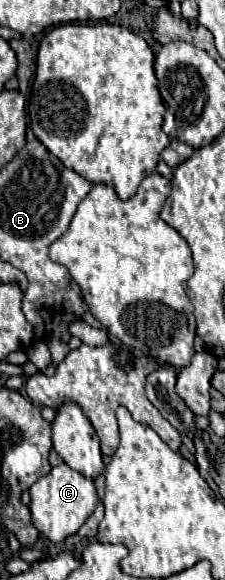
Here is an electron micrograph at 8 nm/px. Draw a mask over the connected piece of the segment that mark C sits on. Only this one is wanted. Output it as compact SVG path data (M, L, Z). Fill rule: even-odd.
M65 462L55 466L47 476L41 476L31 488L31 518L35 528L45 534L51 542L63 542L67 536L75 534L85 520L93 514L99 504L95 482L81 472L69 468Z

